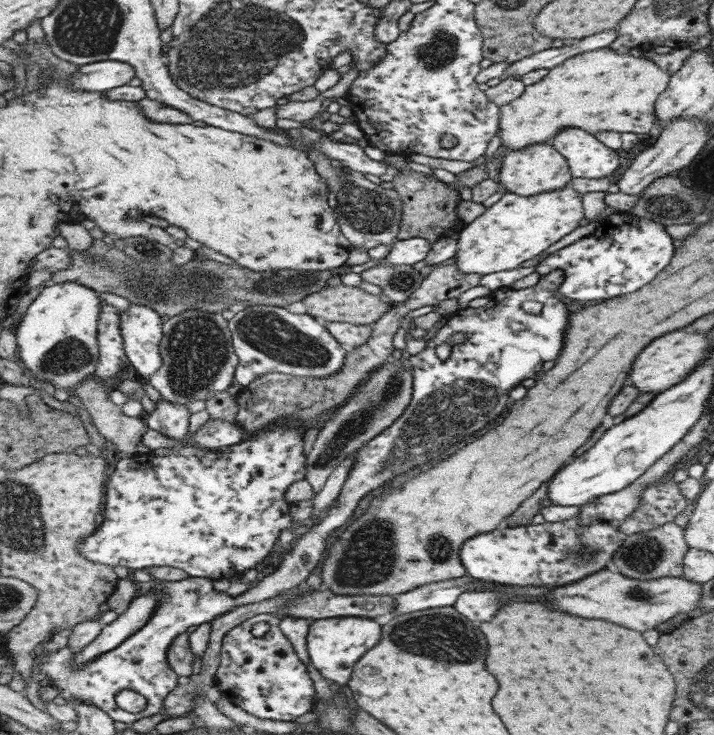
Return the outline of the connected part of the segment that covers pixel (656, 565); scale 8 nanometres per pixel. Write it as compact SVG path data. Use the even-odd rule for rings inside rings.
M669 522L653 530L627 535L613 554L612 569L629 579L645 581L682 577L683 556L688 548L683 533L683 529Z

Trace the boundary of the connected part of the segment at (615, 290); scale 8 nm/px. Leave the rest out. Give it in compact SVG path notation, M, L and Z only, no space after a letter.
M618 212L599 221L596 230L541 260L537 266L540 276L553 270L565 271L565 282L560 296L576 300L607 300L613 296L629 294L639 286L655 278L655 274L667 266L673 252L671 238L663 226L641 218Z

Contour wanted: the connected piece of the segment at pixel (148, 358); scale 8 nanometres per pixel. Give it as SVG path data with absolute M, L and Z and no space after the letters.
M131 303L129 309L121 314L121 333L125 337L125 351L131 365L138 375L148 381L164 364L160 347L164 339L163 318L156 309L149 308L148 305Z

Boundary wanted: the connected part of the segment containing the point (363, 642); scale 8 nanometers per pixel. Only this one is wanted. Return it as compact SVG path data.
M339 617L316 619L311 624L308 635L308 651L312 664L318 672L334 684L347 684L349 682L349 670L375 648L383 637L383 625L376 619L369 617Z

